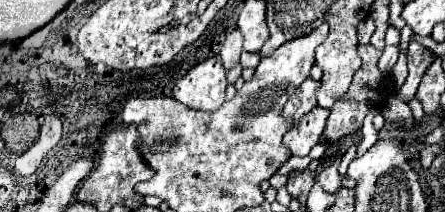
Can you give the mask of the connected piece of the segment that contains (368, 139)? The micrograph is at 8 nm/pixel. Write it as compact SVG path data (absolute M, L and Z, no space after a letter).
M381 106L374 108L369 111L369 113L364 118L361 133L362 139L357 147L357 155L356 157L361 157L361 155L365 154L378 140L379 132L374 129L373 126L373 118L381 113Z

